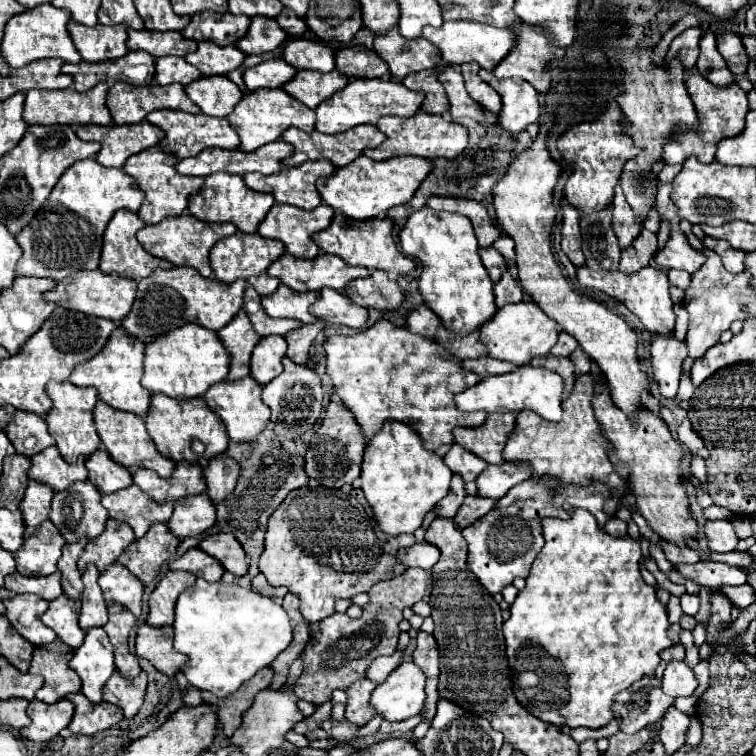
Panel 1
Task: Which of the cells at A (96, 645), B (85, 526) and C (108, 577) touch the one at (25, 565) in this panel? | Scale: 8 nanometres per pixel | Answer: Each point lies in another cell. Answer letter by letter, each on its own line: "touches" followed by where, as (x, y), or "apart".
A: apart
B: touches (58, 530)
C: apart

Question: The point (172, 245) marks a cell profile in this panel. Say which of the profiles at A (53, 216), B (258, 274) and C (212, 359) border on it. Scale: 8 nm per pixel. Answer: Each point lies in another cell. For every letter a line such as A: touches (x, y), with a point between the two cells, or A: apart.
A: apart
B: touches (212, 247)
C: apart

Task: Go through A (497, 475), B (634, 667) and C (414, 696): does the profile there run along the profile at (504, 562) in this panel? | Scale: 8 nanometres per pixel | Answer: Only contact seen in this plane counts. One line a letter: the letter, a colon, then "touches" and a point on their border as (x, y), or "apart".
A: touches (513, 486)
B: touches (560, 518)
C: apart

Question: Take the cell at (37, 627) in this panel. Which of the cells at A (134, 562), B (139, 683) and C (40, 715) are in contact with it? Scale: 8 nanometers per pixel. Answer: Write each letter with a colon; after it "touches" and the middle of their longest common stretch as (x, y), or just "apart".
A: apart
B: apart
C: apart

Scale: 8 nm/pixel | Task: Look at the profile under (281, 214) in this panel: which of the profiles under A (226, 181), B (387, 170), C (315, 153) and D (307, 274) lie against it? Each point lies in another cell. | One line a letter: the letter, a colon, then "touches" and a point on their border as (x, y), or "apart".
A: touches (263, 218)
B: touches (330, 206)
C: apart
D: touches (301, 257)

